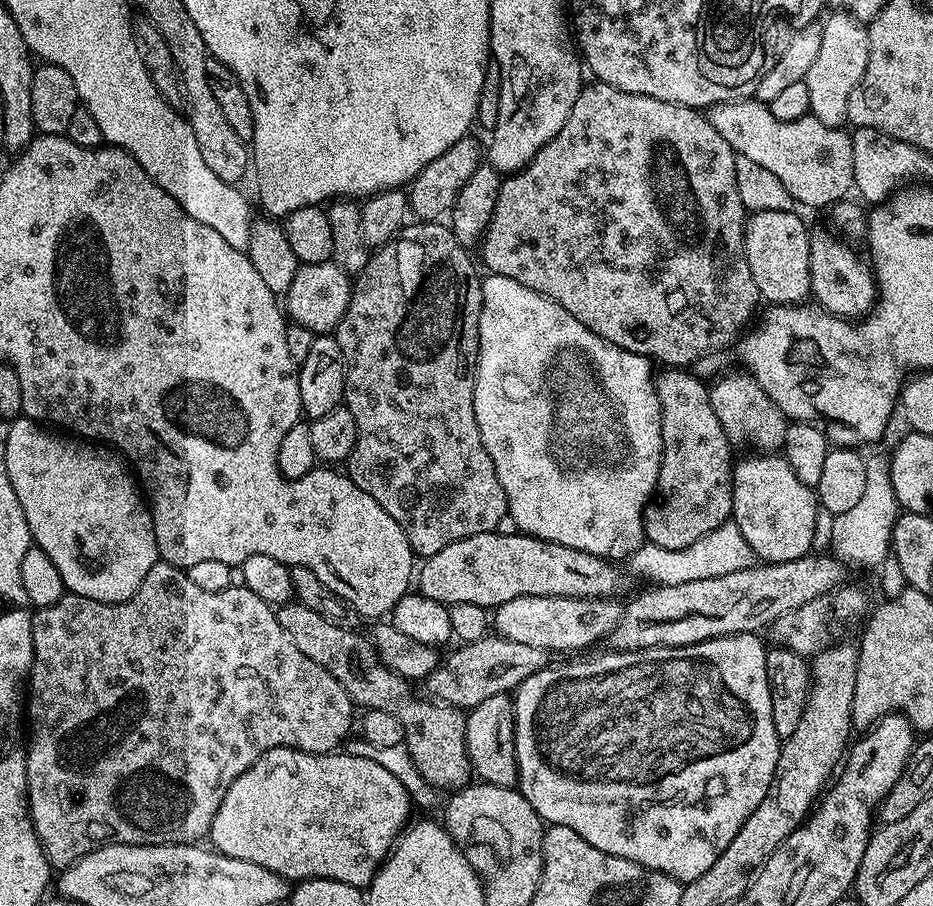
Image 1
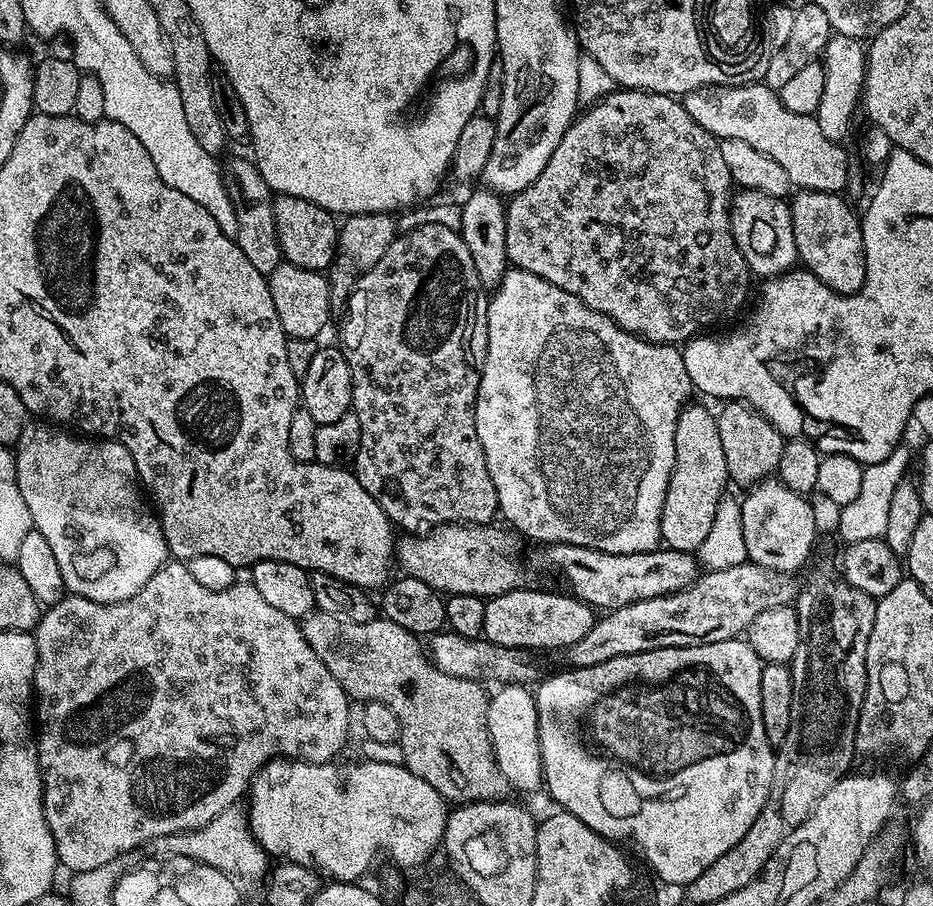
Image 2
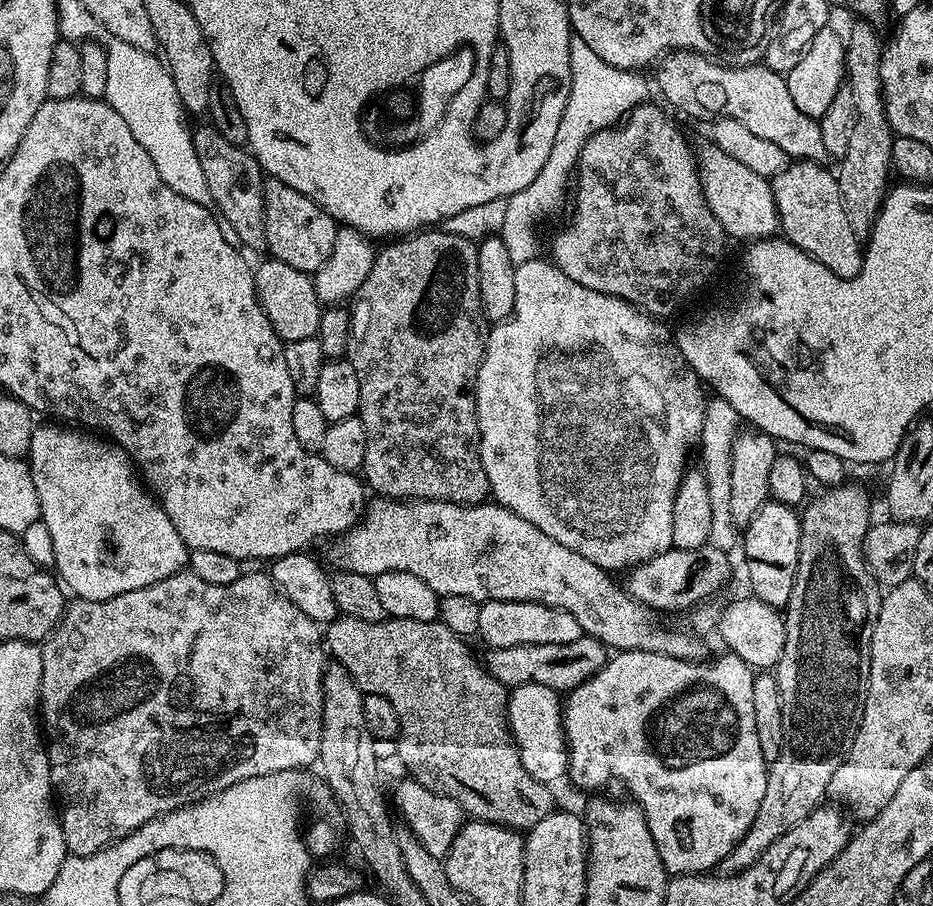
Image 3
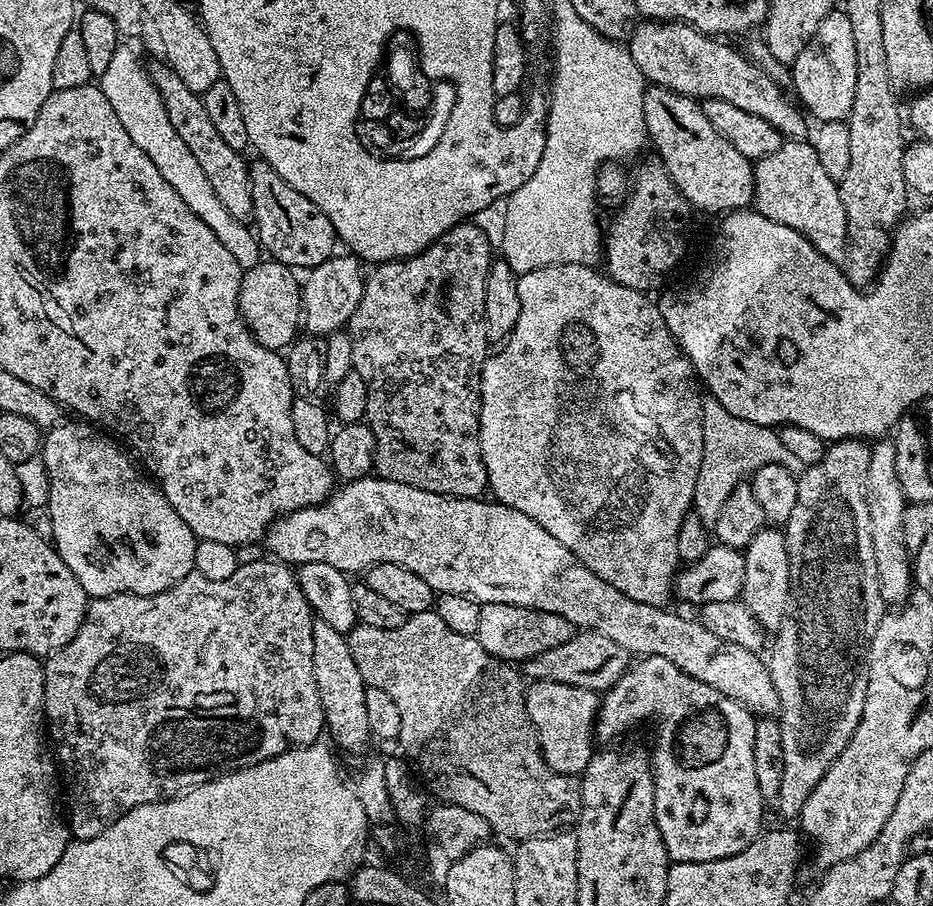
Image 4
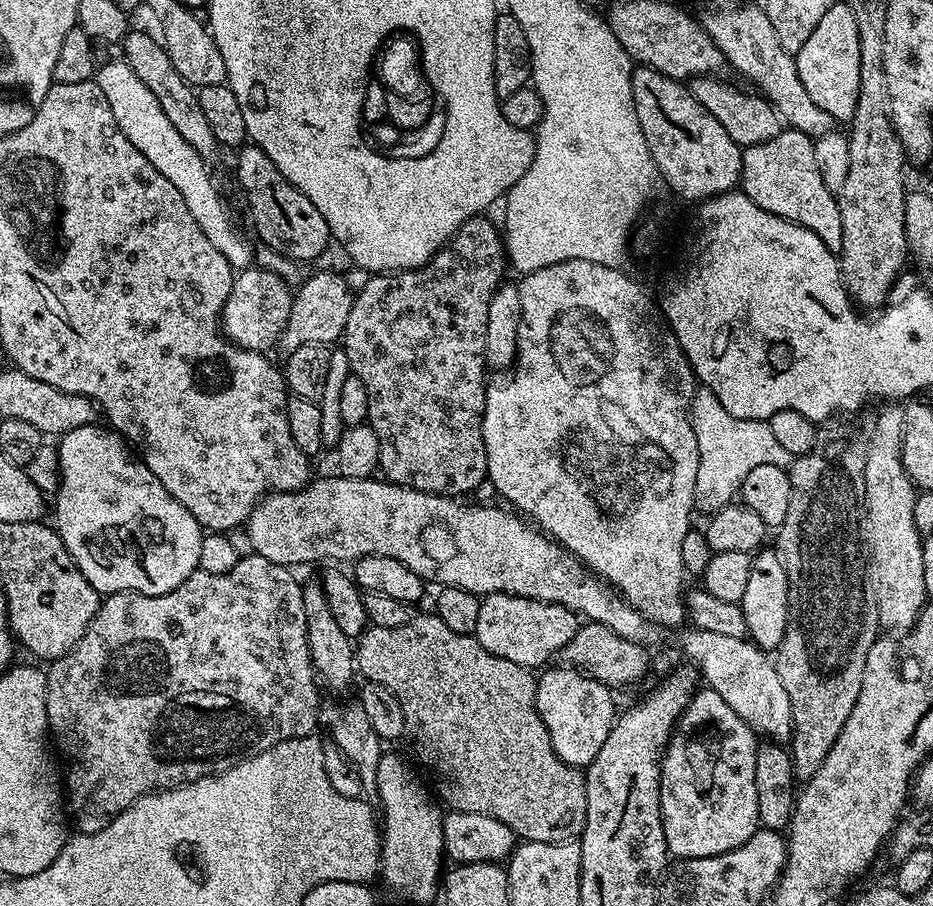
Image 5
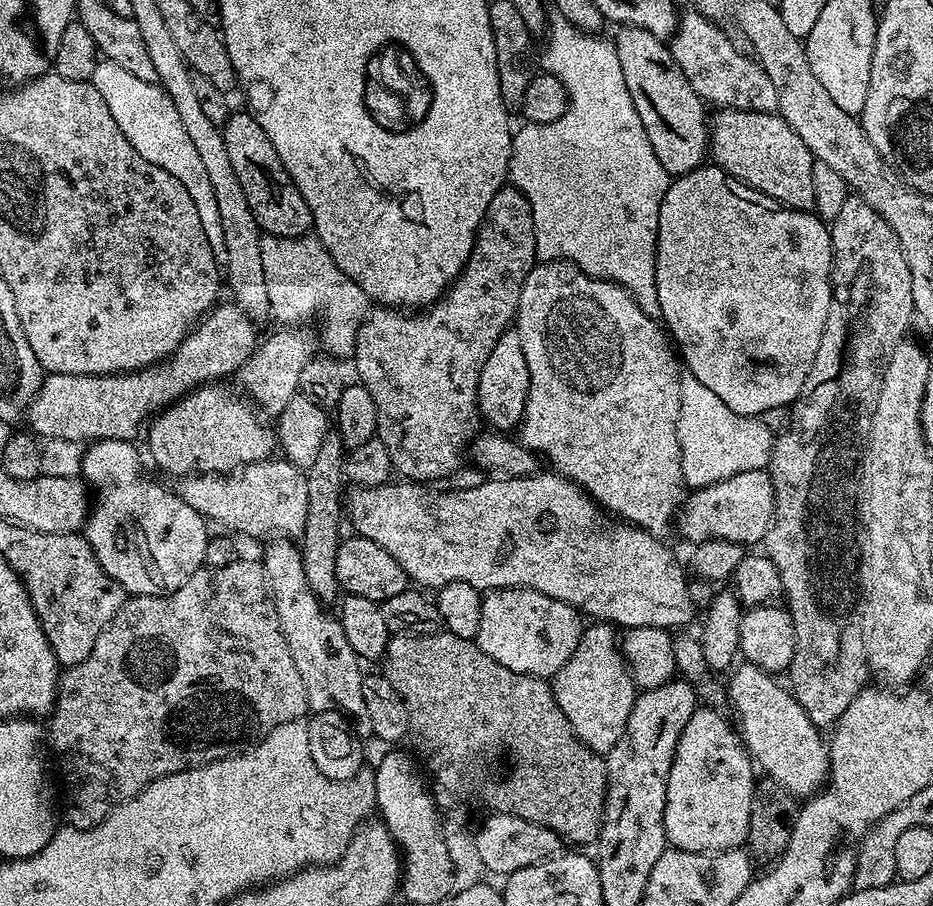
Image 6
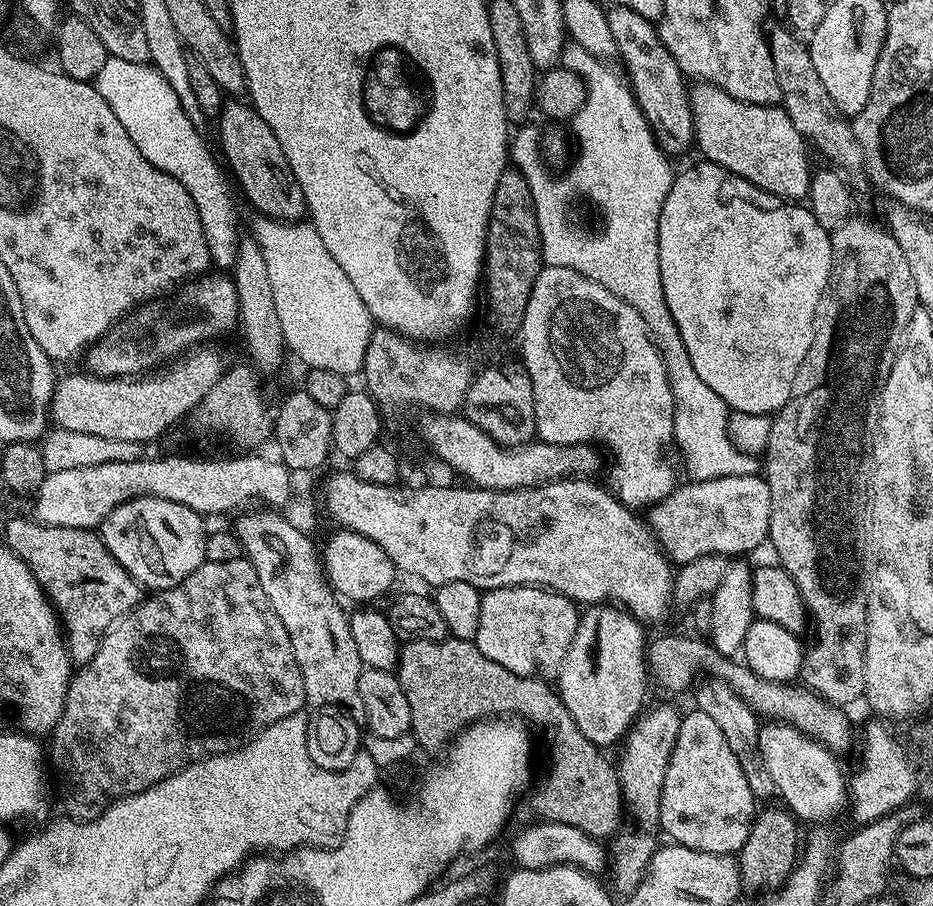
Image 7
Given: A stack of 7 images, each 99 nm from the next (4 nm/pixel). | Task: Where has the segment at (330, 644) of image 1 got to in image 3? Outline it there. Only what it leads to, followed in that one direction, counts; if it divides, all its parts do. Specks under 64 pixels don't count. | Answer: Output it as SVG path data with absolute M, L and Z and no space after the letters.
M340 614L326 628L326 648L331 659L335 663L346 666L350 678L354 678L354 682L359 686L361 692L384 696L390 702L390 706L394 706L394 710L398 710L398 722L400 723L399 756L404 763L407 775L411 779L446 798L454 798L454 802L458 802L458 806L462 806L462 810L469 817L485 820L488 824L500 824L503 828L513 830L533 828L538 822L542 822L542 818L546 818L554 810L554 804L552 804L553 789L547 784L530 778L530 774L526 774L526 770L522 766L522 758L516 749L516 741L512 739L512 732L508 729L509 689L502 682L498 682L498 678L491 676L488 669L484 667L481 657L475 656L468 649L468 644L469 641L465 637L454 634L454 630L450 630L445 624L441 624L439 619L430 622L418 622L410 618L402 618L401 620L385 618L378 622L362 622L353 616Z

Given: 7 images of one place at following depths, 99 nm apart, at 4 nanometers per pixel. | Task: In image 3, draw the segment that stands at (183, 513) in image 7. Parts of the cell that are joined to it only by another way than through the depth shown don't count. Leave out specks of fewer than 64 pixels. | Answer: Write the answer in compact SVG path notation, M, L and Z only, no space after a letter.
M60 422L48 423L52 424L33 427L26 459L32 467L42 525L48 531L52 556L56 559L55 571L63 587L82 600L109 600L181 571L188 563L190 550L182 542L178 530L174 530L174 522L170 522L160 501L142 483L132 457L115 442L85 434Z

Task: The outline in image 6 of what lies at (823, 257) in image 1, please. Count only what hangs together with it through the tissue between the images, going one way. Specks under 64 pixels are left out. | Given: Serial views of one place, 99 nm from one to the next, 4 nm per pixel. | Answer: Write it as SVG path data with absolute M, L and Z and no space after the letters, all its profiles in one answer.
M724 110L719 115L712 128L715 163L733 181L741 180L761 192L756 193L761 197L769 196L764 198L794 212L812 212L816 206L812 181L814 157L790 125L779 114L770 112Z

